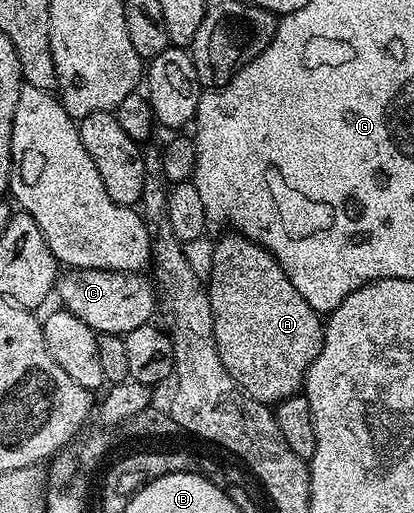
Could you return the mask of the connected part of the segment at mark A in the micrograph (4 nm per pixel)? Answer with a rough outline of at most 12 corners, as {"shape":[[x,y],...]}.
{"shape":[[212,248],[212,337],[236,386],[275,406],[324,341],[267,248]]}

